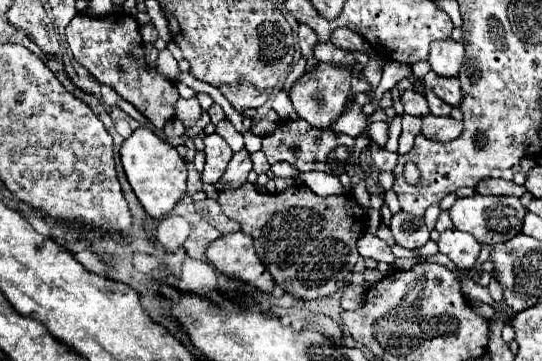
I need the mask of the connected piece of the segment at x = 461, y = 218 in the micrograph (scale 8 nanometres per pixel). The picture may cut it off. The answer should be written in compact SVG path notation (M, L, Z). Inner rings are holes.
M472 195L464 199L456 199L456 203L450 209L450 219L458 231L466 231L476 237L478 243L498 245L506 243L508 239L516 237L522 231L526 209L522 207L518 197L484 197L484 195Z

